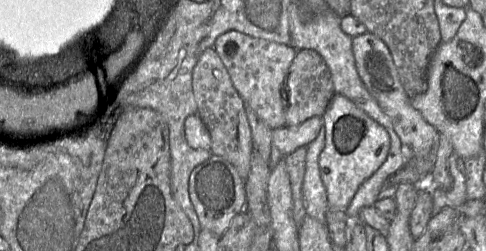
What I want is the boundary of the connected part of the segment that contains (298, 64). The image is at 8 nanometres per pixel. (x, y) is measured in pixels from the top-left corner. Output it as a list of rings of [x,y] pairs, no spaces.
[[[299,50],[286,74],[288,88],[284,100],[286,126],[298,126],[312,117],[322,117],[328,108],[334,94],[334,84],[331,72],[325,60],[314,50]]]

